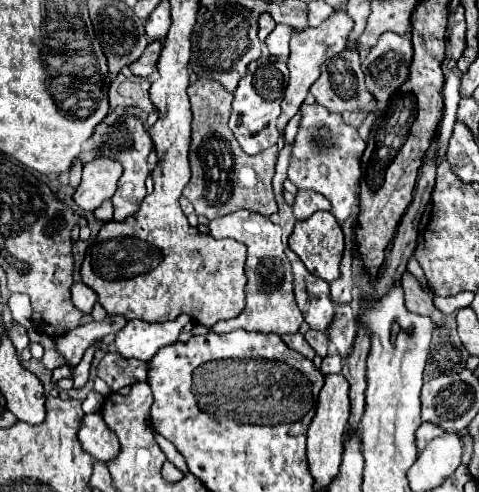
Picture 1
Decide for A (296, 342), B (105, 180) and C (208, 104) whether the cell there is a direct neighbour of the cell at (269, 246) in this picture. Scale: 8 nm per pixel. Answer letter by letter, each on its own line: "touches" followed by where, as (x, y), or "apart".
A: touches (289, 333)
B: apart
C: touches (239, 210)

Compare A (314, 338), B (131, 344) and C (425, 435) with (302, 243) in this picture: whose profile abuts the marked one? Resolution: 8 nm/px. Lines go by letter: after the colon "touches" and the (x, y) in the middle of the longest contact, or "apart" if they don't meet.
A: apart
B: apart
C: apart

